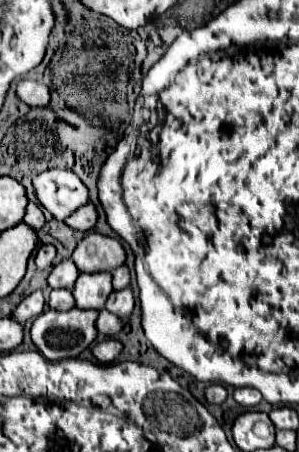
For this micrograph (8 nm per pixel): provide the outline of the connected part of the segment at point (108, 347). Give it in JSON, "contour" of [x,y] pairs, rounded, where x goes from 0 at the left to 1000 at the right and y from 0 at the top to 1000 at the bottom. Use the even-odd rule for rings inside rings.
{"contour":[[[348,746],[348,750],[334,750],[334,754],[308,768],[308,781],[314,781],[314,790],[321,790],[328,799],[368,803],[368,799],[381,799],[381,794],[408,781],[408,772],[415,772],[415,763],[408,763],[395,750]]]}

